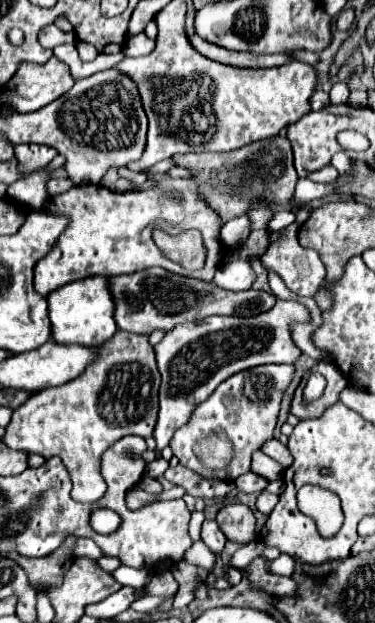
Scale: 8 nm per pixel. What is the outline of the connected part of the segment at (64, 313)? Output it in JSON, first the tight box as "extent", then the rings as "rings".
{"extent":[47,275,117,345],"rings":[[[93,275],[89,279],[73,281],[53,291],[47,297],[51,337],[57,343],[77,343],[77,345],[101,345],[117,333],[117,323],[113,319],[115,301],[109,287],[109,277]]]}

